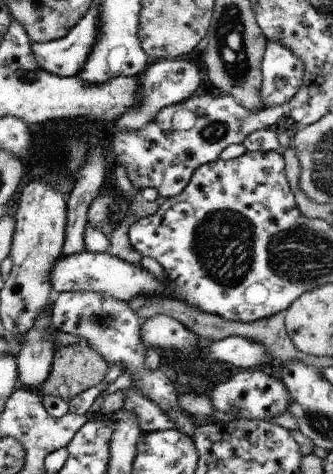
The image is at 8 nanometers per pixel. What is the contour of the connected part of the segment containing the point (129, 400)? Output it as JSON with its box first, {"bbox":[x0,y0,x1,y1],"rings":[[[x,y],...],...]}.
{"bbox":[124,387,178,438],"rings":[[[133,387],[124,389],[124,403],[138,420],[138,426],[142,430],[142,438],[150,432],[160,432],[160,430],[178,430],[172,420],[162,412],[162,408],[150,399],[144,397]]]}

